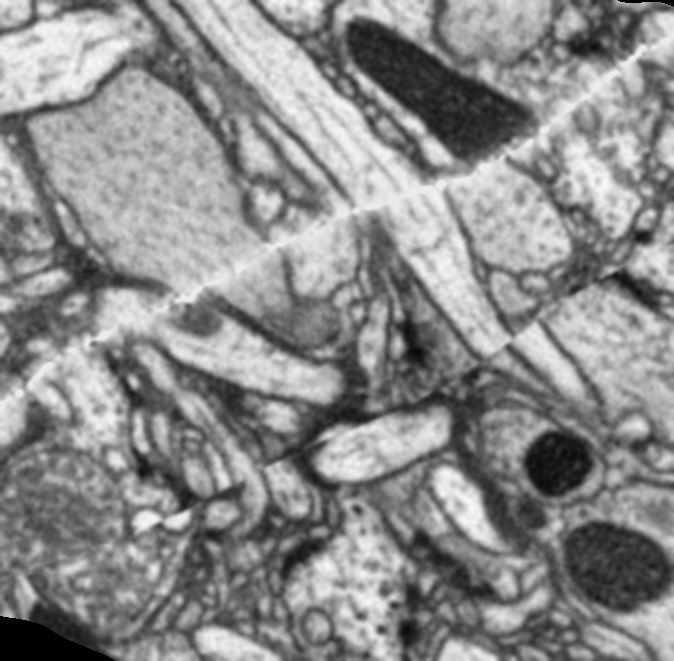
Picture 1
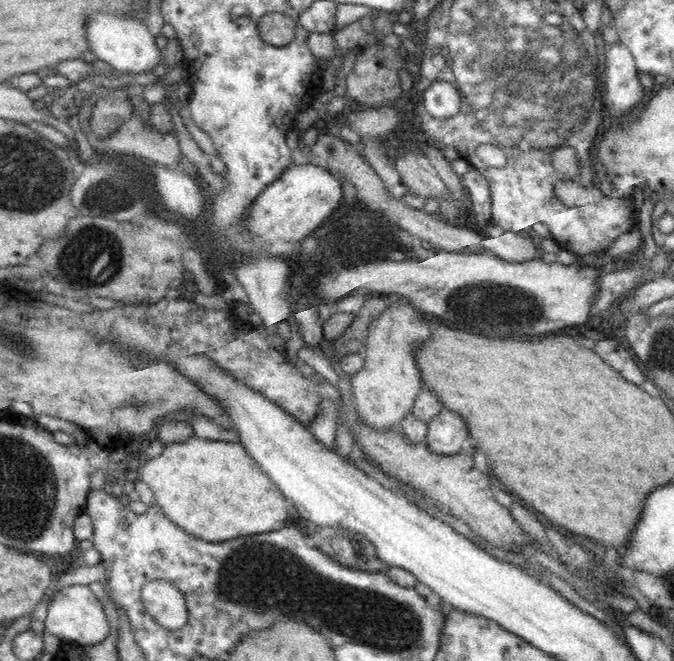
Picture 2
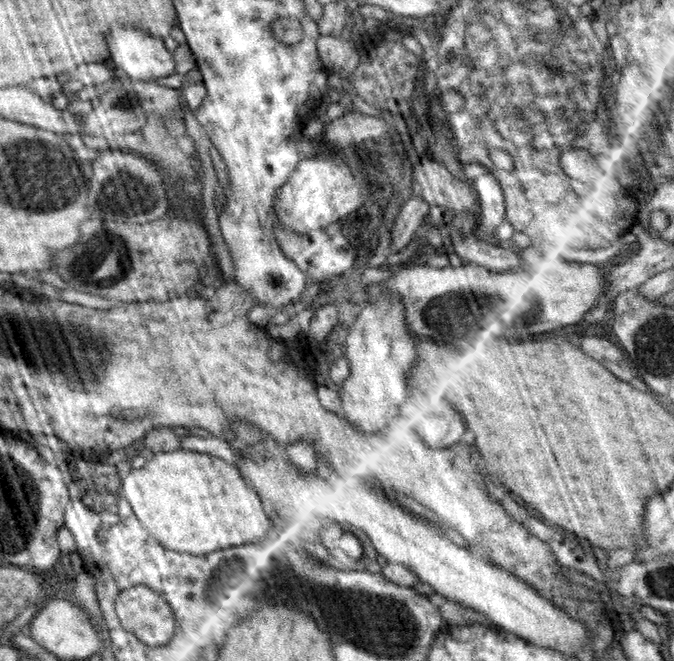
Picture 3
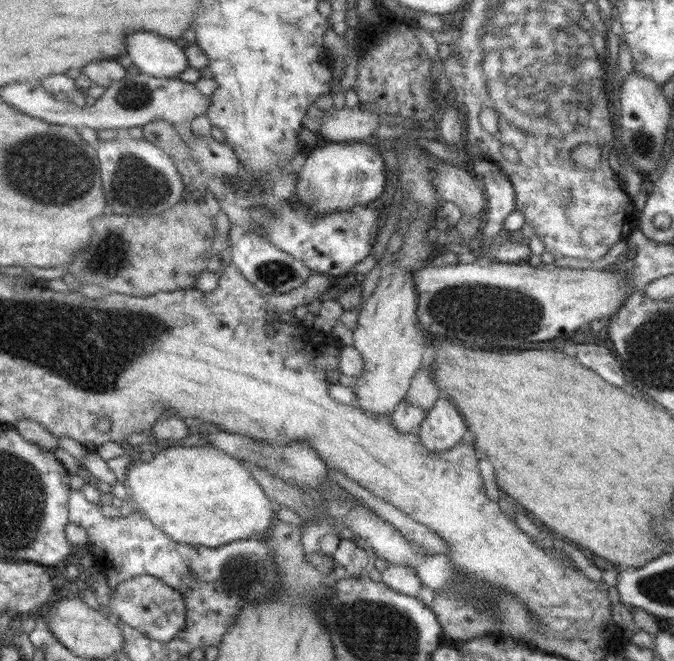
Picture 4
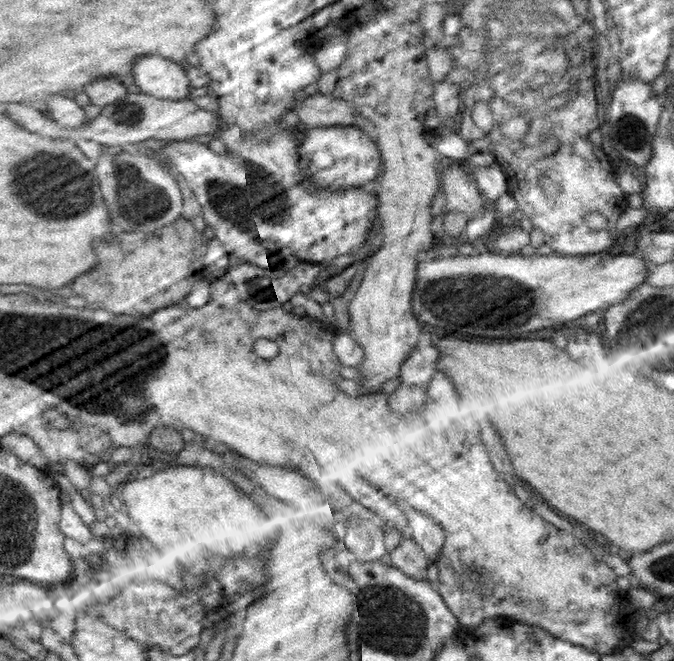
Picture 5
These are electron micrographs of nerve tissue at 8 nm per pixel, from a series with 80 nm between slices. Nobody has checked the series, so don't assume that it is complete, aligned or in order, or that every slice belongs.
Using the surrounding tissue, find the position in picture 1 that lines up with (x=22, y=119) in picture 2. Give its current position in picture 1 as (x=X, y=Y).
(x=582, y=613)

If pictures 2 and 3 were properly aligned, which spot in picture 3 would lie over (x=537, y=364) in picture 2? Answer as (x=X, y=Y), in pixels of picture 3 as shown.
(x=527, y=362)

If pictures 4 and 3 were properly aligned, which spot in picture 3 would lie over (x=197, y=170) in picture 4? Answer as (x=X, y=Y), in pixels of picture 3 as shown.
(x=192, y=177)

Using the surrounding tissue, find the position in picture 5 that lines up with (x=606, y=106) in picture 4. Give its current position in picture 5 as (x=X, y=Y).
(x=596, y=94)

